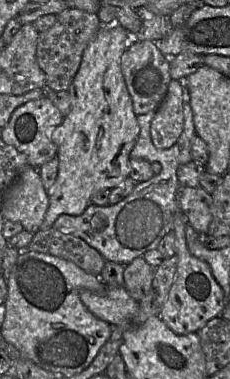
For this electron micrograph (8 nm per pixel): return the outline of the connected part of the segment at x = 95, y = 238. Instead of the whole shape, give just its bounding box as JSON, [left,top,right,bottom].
[53,82,196,264]

